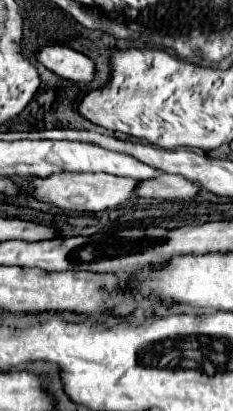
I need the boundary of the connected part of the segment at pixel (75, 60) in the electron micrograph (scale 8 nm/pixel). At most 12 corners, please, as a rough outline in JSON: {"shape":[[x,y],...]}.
{"shape":[[44,47],[44,67],[74,83],[92,83],[94,61],[70,47]]}

